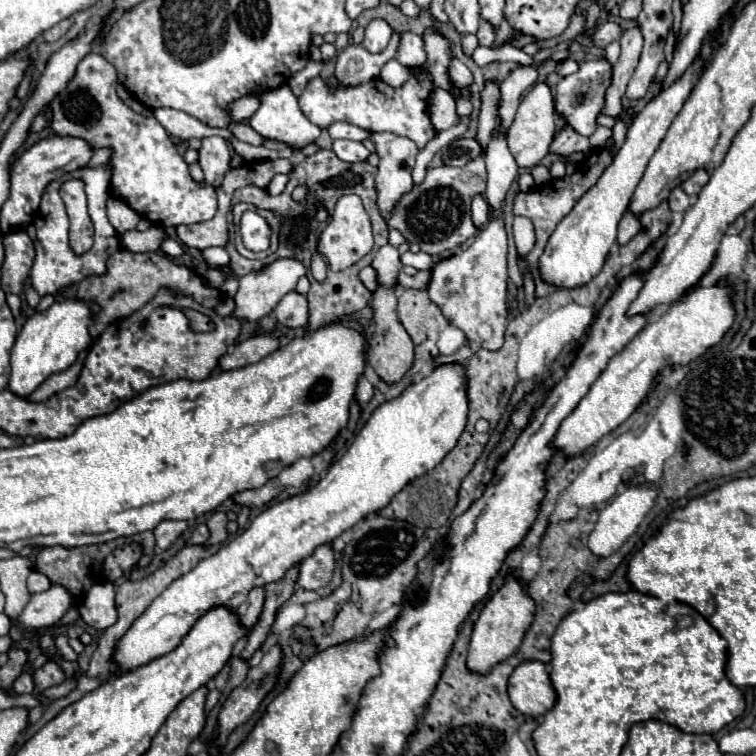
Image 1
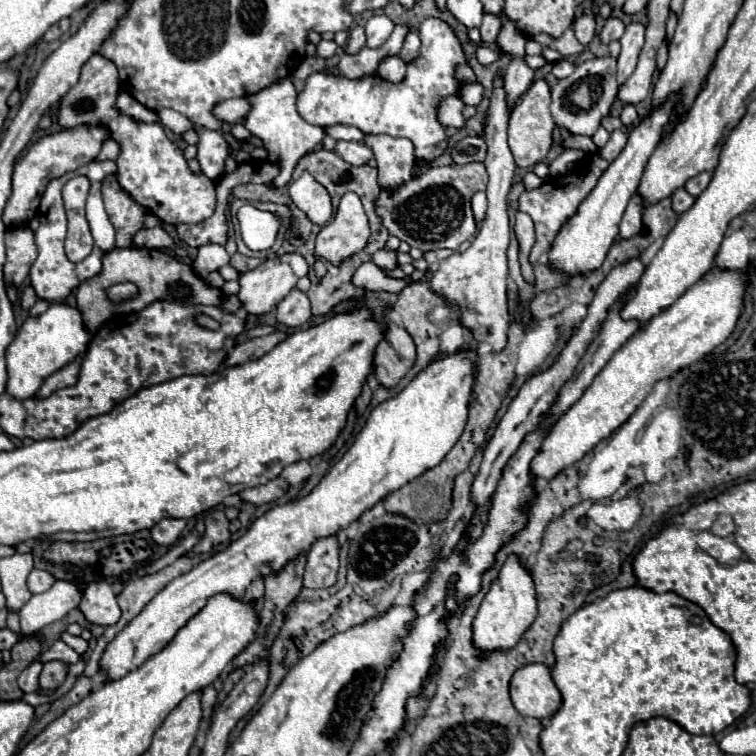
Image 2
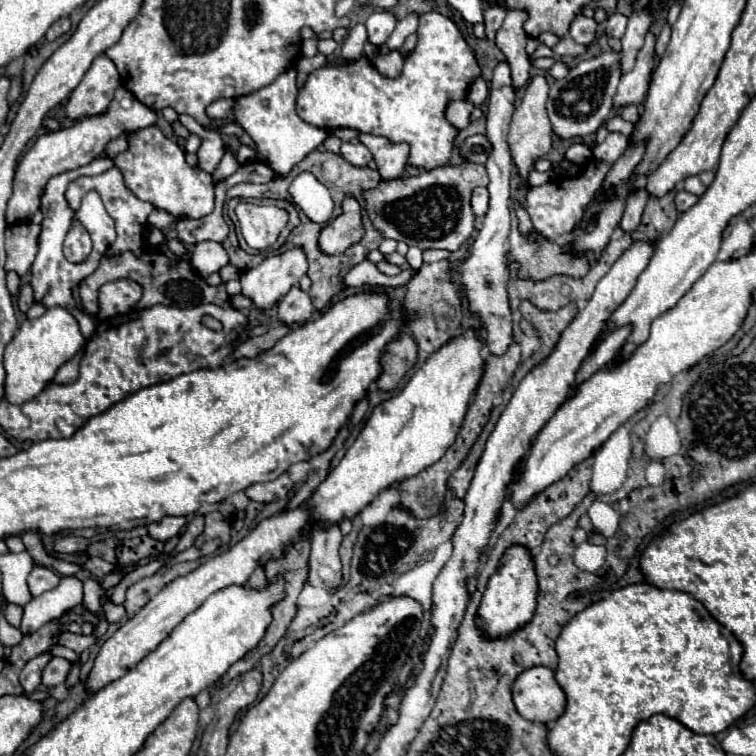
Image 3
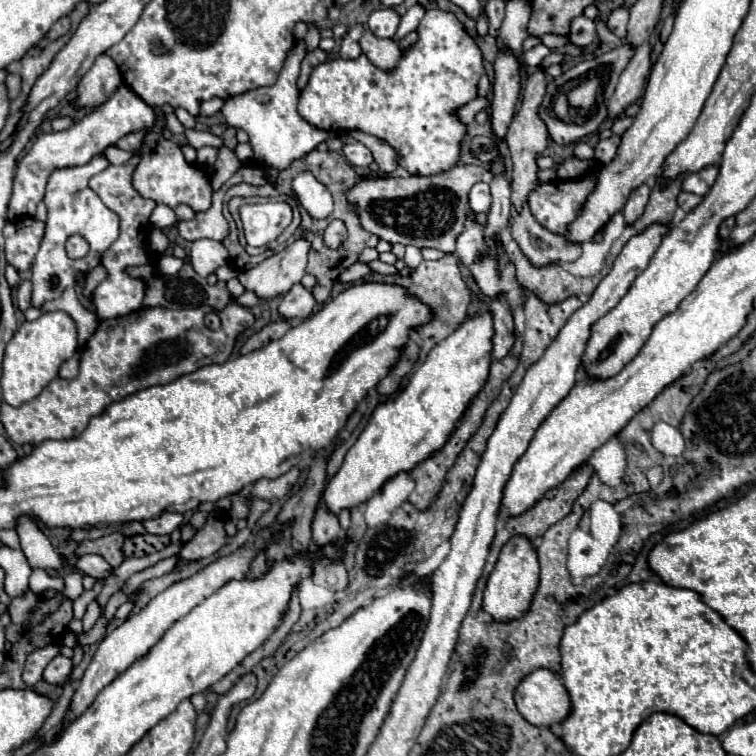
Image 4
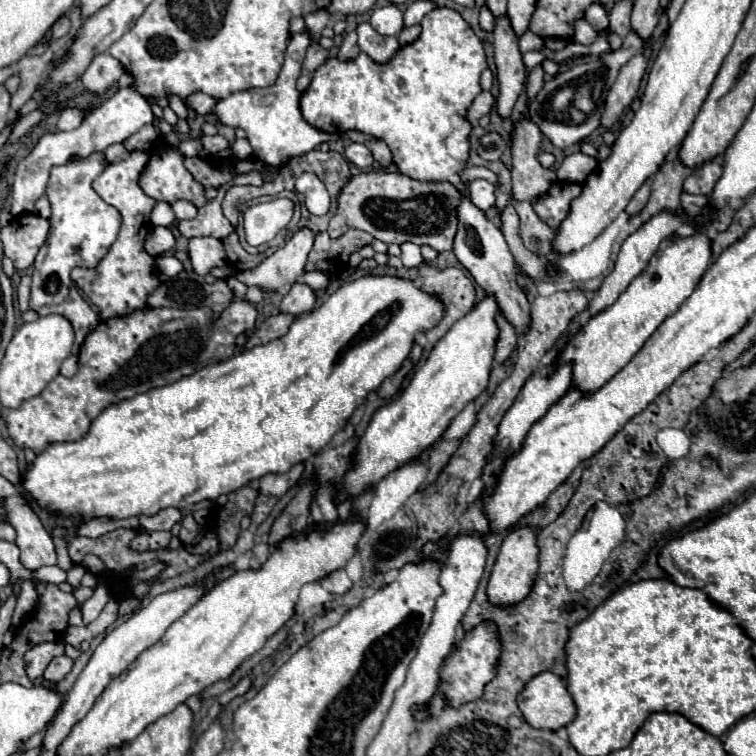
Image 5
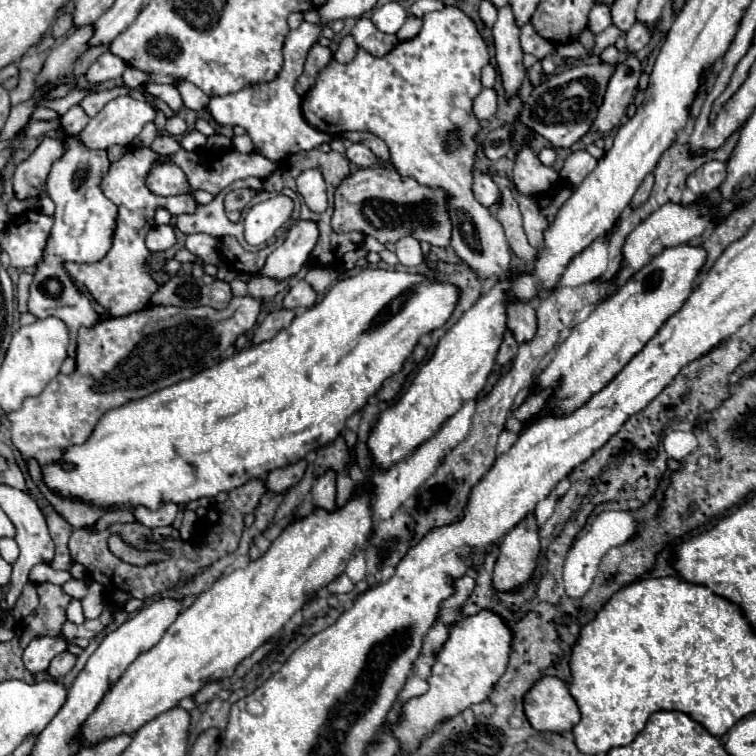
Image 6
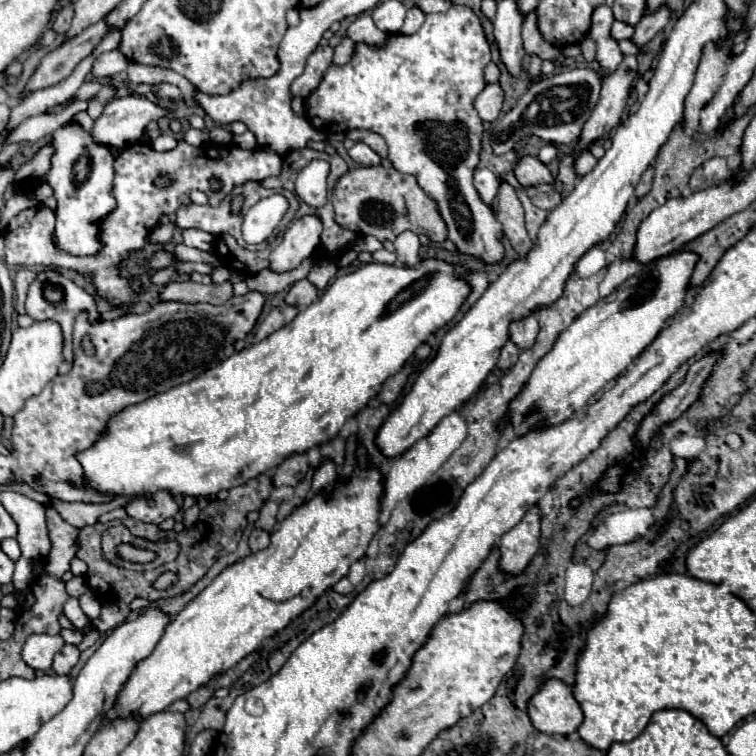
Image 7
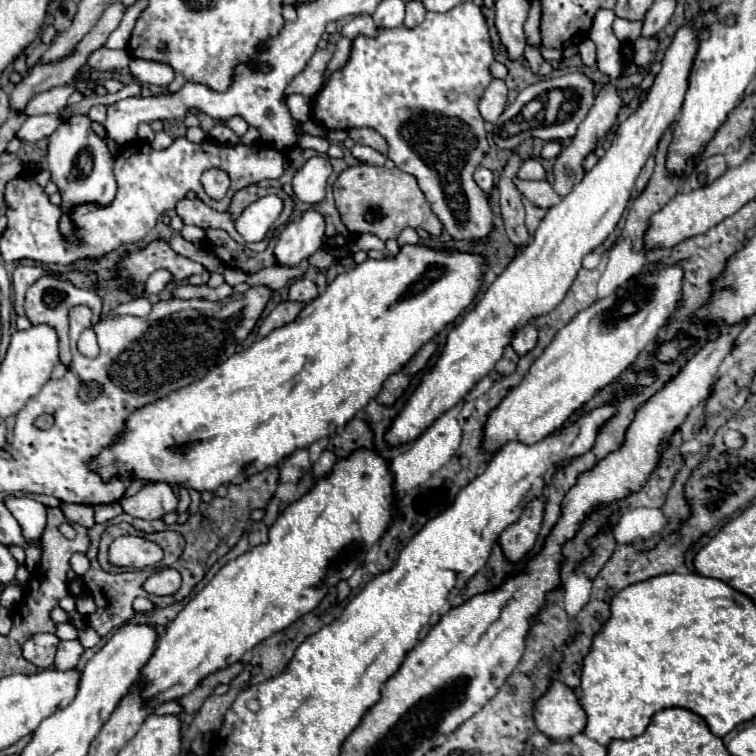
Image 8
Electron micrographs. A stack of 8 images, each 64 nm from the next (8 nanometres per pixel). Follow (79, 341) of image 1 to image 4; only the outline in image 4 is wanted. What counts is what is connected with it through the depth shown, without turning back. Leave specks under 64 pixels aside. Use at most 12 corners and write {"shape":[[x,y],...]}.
{"shape":[[44,312],[4,352],[2,396],[34,400],[78,348],[74,320]]}

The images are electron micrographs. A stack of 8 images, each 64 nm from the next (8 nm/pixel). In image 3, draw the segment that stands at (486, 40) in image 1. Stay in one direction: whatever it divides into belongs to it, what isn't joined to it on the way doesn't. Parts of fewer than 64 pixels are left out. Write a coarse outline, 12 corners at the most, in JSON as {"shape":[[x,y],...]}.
{"shape":[[502,6],[484,10],[486,38],[494,40],[506,10]]}

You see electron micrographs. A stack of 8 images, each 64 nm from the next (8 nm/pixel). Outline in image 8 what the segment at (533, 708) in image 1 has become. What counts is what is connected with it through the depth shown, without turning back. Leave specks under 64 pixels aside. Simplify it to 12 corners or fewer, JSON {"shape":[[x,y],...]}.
{"shape":[[554,680],[534,704],[550,738],[572,738],[586,712],[566,684]]}

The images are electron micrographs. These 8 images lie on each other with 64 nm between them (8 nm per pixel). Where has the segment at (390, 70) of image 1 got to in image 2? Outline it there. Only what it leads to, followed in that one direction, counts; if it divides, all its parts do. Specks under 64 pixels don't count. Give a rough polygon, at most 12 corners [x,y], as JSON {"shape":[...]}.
{"shape":[[398,56],[386,58],[378,76],[400,82],[406,76],[406,62]]}

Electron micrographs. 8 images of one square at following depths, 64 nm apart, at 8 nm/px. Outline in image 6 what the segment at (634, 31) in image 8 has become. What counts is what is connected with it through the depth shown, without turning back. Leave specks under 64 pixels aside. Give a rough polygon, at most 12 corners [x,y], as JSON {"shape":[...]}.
{"shape":[[608,26],[596,36],[592,54],[599,55],[624,36],[616,26]]}

